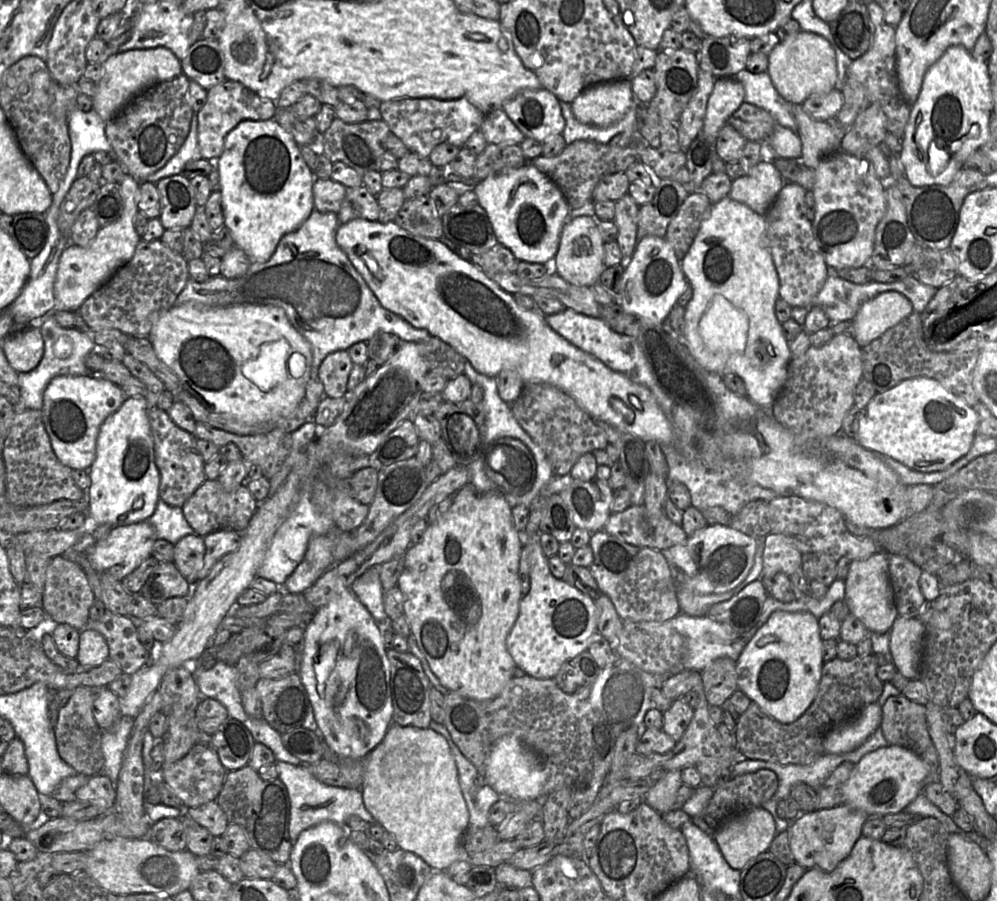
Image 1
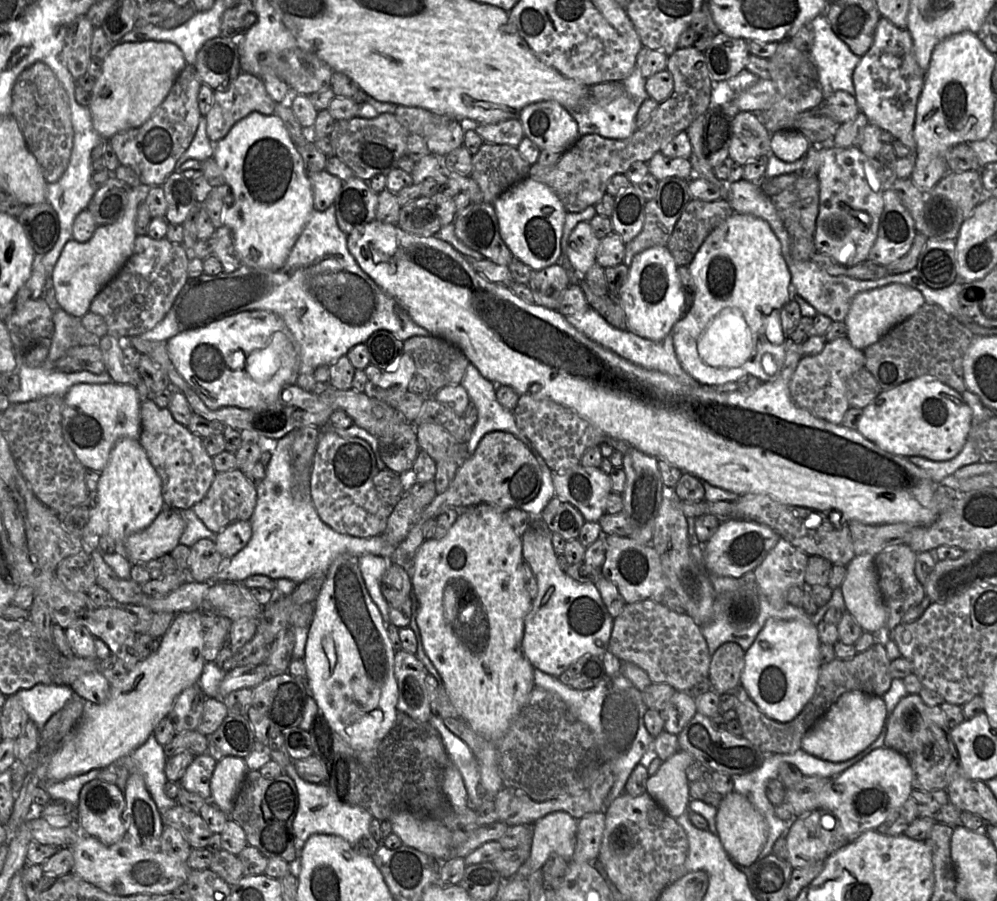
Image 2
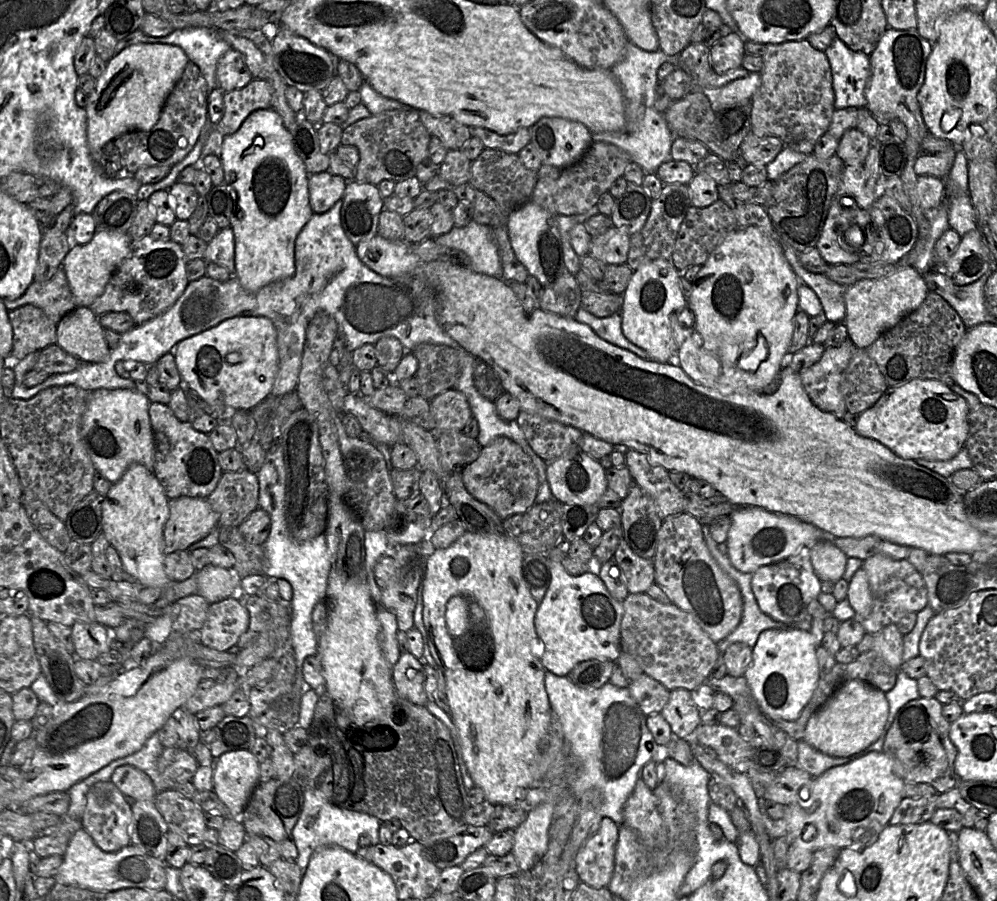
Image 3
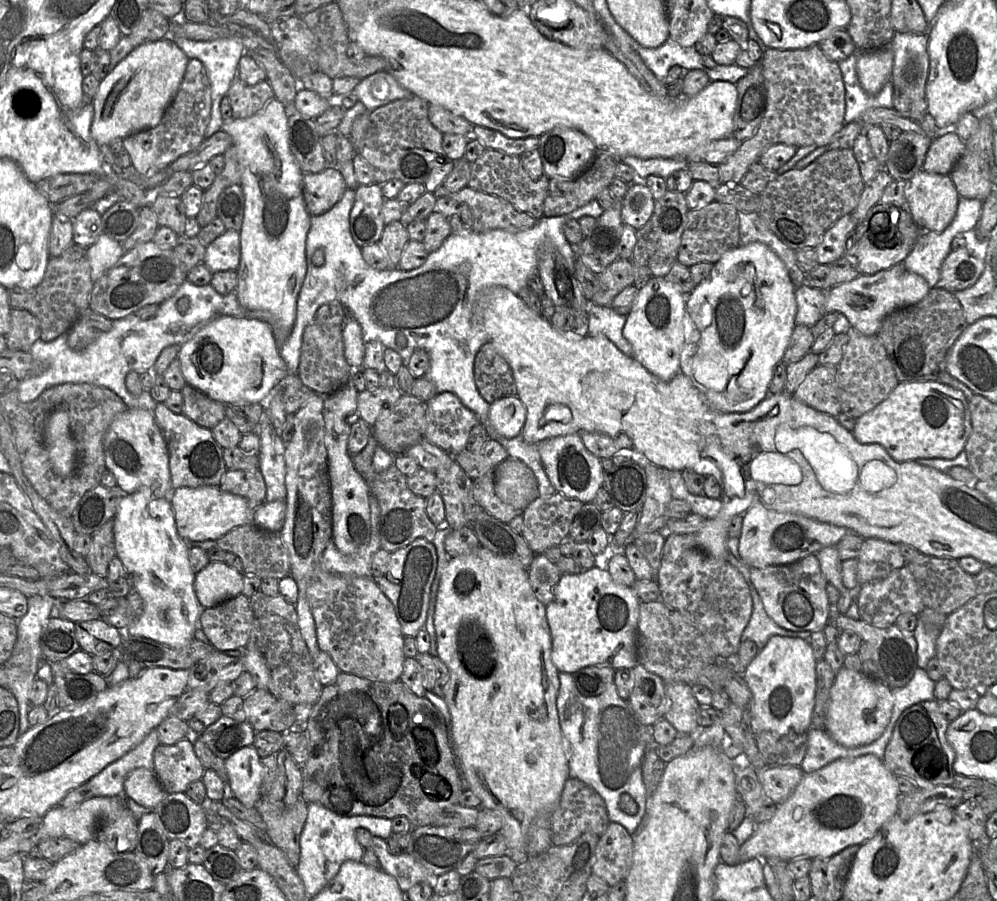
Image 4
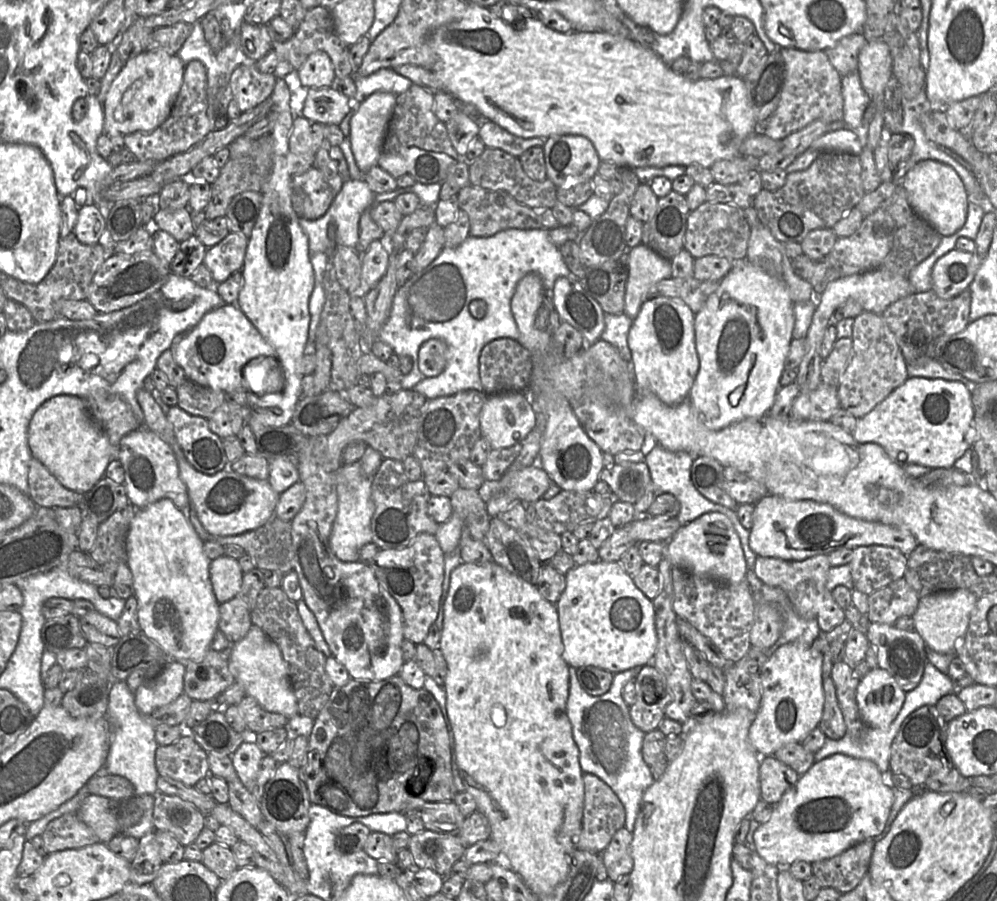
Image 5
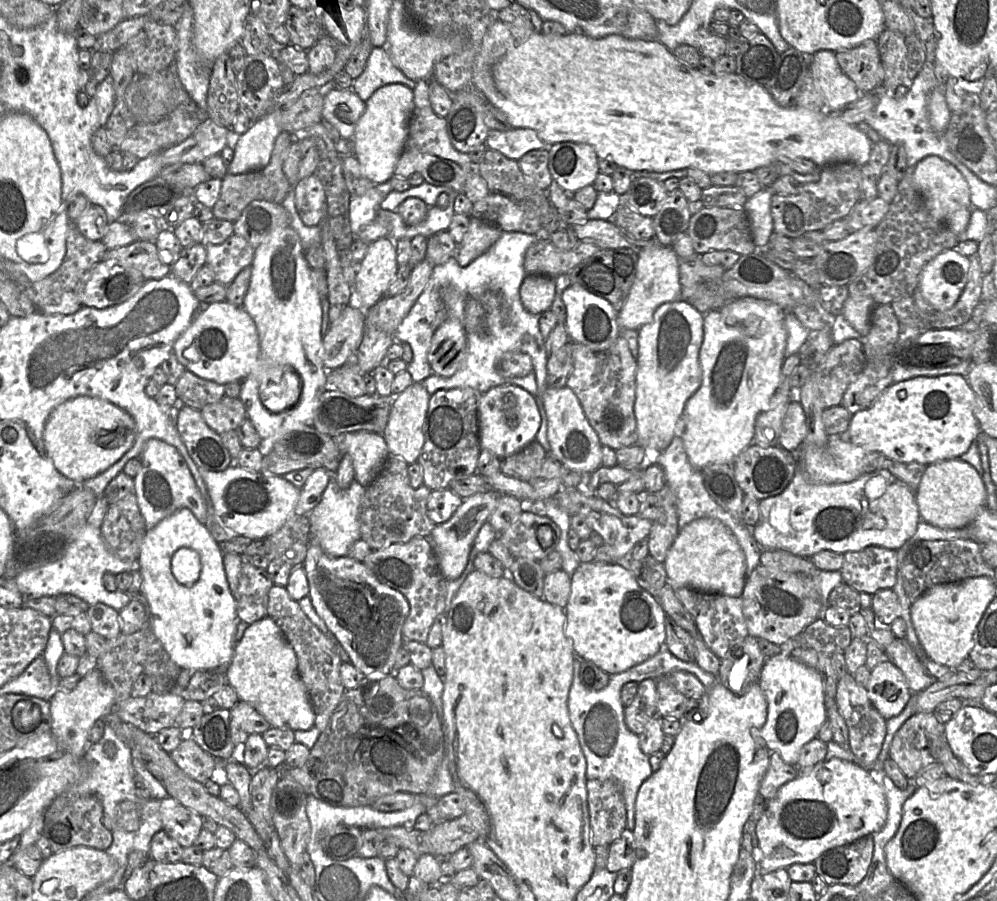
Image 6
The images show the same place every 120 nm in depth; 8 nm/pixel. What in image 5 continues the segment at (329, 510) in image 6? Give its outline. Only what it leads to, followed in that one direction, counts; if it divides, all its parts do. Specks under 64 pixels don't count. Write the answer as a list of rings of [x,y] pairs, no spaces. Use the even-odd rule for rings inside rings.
[[[360,461],[342,465],[336,476],[338,511],[330,535],[330,547],[339,560],[356,562],[359,561],[360,549],[372,542],[371,520],[375,505],[372,499],[371,479],[364,475]]]

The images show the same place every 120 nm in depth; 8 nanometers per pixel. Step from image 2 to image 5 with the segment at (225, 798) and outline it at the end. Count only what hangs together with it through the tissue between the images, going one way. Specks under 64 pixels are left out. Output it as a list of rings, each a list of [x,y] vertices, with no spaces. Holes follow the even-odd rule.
[[[245,741],[233,754],[232,763],[242,784],[252,792],[265,754],[254,741]]]

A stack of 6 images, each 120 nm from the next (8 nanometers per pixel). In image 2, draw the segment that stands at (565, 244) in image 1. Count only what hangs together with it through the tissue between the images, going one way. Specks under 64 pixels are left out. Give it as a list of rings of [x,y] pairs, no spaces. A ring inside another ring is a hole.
[[[587,221],[578,222],[569,235],[565,252],[571,265],[579,275],[583,276],[582,278],[596,263],[599,241]]]

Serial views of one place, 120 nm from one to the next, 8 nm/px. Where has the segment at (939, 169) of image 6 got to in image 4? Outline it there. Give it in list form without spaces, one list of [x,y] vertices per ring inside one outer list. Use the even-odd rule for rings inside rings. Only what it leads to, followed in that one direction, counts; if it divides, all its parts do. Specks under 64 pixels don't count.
[[[923,169],[907,181],[906,207],[921,230],[942,232],[953,221],[959,194],[950,175]]]

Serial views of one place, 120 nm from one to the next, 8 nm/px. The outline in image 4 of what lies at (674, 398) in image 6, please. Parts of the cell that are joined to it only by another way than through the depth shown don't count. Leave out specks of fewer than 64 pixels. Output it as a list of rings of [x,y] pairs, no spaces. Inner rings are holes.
[[[650,277],[638,289],[622,330],[633,348],[633,358],[652,375],[668,381],[680,372],[680,355],[685,346],[683,317],[686,295],[665,277]]]

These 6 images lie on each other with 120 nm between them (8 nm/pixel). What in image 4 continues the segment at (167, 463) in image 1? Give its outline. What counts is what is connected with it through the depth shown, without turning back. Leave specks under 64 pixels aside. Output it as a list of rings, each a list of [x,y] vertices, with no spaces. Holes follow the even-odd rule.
[[[164,403],[157,404],[153,415],[167,443],[173,489],[219,486],[227,467],[223,457],[224,449],[215,440],[212,430],[196,424],[183,413],[172,412]]]

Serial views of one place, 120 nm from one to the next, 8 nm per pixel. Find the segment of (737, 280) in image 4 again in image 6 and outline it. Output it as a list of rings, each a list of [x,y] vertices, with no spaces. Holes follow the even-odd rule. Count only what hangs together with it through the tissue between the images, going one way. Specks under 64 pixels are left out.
[[[742,297],[735,299],[720,309],[715,309],[704,314],[703,341],[699,350],[699,364],[701,367],[701,385],[699,389],[688,399],[685,404],[682,418],[685,428],[681,435],[683,445],[691,465],[700,470],[711,464],[730,464],[753,443],[755,423],[758,416],[767,409],[771,398],[778,390],[782,378],[782,365],[785,360],[785,349],[787,343],[787,329],[785,326],[786,312],[771,301],[757,299],[754,297]]]

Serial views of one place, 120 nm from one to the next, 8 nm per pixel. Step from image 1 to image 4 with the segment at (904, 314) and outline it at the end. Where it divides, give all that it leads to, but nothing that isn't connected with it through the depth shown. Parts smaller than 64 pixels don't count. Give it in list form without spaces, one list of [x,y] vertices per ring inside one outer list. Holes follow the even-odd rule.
[[[903,263],[896,264],[875,274],[861,274],[852,281],[834,286],[826,291],[825,314],[844,314],[851,326],[864,335],[877,335],[884,318],[896,309],[921,301],[929,292],[927,281],[907,270]]]

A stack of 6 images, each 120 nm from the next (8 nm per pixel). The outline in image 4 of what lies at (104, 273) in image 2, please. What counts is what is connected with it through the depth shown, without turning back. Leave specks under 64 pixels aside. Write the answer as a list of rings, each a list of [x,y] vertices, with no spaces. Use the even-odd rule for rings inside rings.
[[[102,232],[96,242],[87,248],[87,256],[91,266],[91,278],[93,282],[114,266],[124,253],[125,250],[122,243]]]

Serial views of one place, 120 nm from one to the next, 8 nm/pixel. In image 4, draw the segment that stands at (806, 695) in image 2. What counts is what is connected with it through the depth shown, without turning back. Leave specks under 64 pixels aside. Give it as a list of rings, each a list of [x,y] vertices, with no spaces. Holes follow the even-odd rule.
[[[789,636],[770,637],[743,674],[753,695],[751,728],[754,734],[763,731],[777,735],[803,734],[811,728],[817,690],[816,665],[808,641]]]

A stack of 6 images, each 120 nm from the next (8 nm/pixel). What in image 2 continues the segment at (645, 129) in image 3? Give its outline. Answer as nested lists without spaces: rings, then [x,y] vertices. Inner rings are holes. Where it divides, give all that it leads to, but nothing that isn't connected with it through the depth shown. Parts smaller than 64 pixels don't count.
[[[636,66],[628,77],[623,80],[624,92],[610,103],[597,103],[589,96],[585,104],[579,109],[568,111],[578,124],[578,133],[581,136],[597,134],[609,139],[625,139],[631,136],[638,128],[635,118],[641,104],[649,95],[645,89],[646,79]]]

